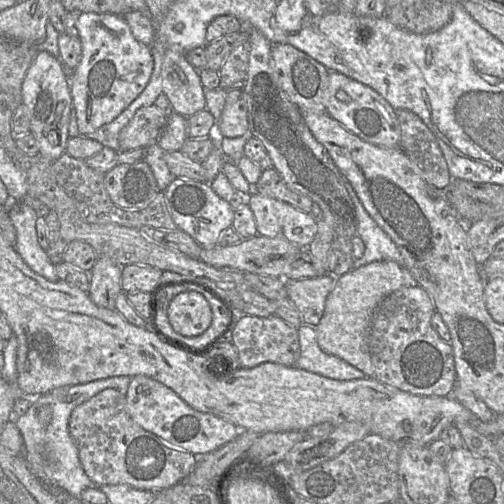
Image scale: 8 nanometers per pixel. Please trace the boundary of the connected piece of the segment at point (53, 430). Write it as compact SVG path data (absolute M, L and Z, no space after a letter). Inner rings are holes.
M114 376L53 389L33 398L27 412L15 421L24 439L24 458L28 467L49 489L61 489L72 496L80 497L86 489L96 487L79 460L78 448L69 434L69 418L76 406L106 388L115 389L125 395L131 379L130 376ZM43 405L48 405L51 409L51 419L47 426L42 426L37 417L38 410Z

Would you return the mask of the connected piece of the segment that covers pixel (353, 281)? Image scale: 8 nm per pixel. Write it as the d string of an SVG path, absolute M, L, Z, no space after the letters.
M392 260L371 262L337 277L335 287L326 299L324 315L315 328L321 349L348 362L367 377L373 377L369 349L373 314L386 296L404 286L403 282L402 267Z

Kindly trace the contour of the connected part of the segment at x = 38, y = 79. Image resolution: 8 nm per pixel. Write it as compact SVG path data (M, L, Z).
M40 51L22 83L23 104L29 110L30 131L34 134L40 154L52 163L66 153L69 125L73 113L69 76L61 61L47 51Z

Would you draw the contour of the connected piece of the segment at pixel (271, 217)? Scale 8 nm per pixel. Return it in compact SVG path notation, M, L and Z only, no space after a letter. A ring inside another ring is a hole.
M253 192L247 204L253 211L257 233L260 236L283 237L301 247L314 239L317 221L292 205Z

